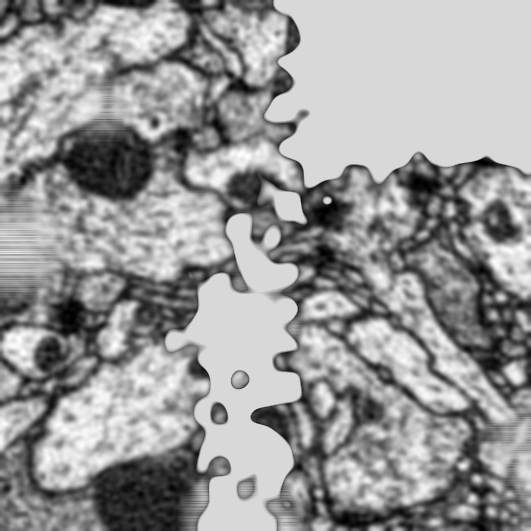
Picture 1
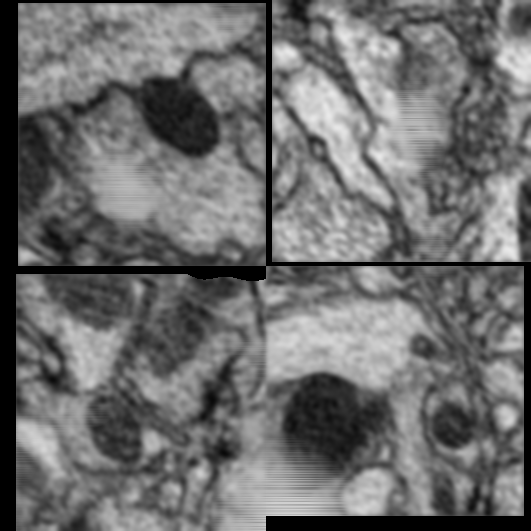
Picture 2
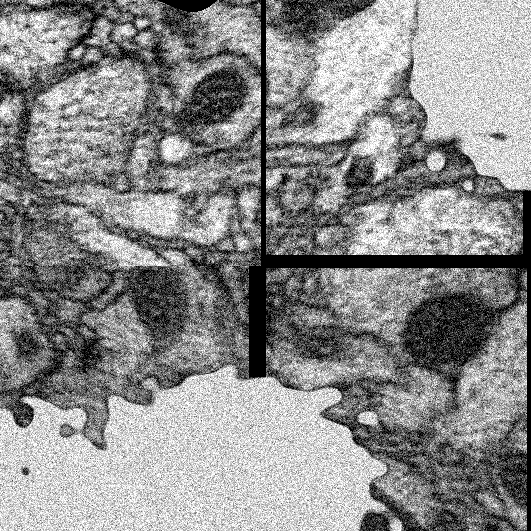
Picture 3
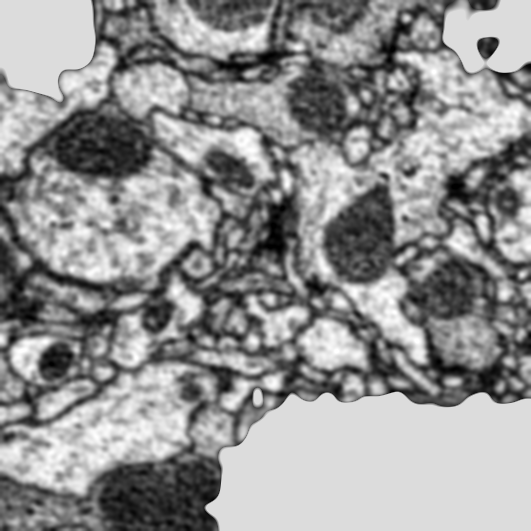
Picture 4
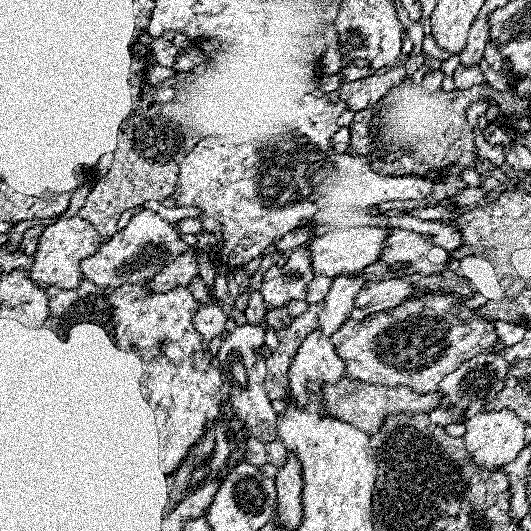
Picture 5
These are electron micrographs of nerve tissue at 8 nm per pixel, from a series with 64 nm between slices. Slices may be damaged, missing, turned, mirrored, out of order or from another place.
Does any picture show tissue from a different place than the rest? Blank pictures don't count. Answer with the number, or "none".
none

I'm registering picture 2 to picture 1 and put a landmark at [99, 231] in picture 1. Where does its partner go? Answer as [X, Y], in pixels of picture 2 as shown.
[163, 180]

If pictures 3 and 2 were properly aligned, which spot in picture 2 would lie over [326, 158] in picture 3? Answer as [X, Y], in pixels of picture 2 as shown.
[421, 298]

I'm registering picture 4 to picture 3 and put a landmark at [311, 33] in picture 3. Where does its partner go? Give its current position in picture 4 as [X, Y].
[193, 463]

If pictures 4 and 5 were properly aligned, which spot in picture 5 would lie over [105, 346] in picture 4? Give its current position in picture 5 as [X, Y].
[253, 444]

